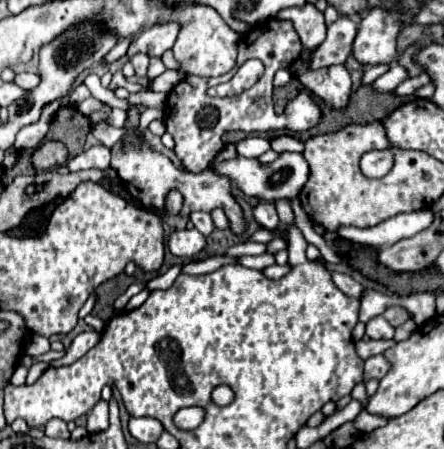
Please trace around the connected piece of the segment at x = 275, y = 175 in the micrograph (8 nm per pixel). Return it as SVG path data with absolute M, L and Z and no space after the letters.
M285 151L281 153L273 163L263 165L257 159L247 159L247 157L237 157L231 161L223 161L223 163L215 163L213 169L221 175L227 175L245 195L251 197L259 197L265 201L279 201L279 199L295 199L301 191L301 187L305 185L305 181L309 179L309 165L305 161L305 157L301 153L291 153Z

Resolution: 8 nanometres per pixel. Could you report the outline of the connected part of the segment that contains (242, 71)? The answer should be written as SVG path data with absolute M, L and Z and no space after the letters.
M247 59L237 69L233 79L229 79L227 83L221 83L217 87L211 87L207 93L215 95L215 97L229 97L229 95L243 93L245 89L249 89L251 85L257 83L257 77L261 77L261 73L263 73L263 63L257 59Z

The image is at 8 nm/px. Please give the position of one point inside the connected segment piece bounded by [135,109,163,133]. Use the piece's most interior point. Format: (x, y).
(148, 115)

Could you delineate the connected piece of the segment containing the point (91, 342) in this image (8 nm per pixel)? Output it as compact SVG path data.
M87 331L87 333L79 333L75 339L73 339L73 343L71 343L71 347L65 351L65 355L61 357L61 359L57 359L57 361L53 361L51 365L53 367L61 367L61 365L71 365L73 361L77 361L79 357L83 357L91 347L95 347L97 343L99 343L99 339L101 339L101 335L97 333L97 331Z

